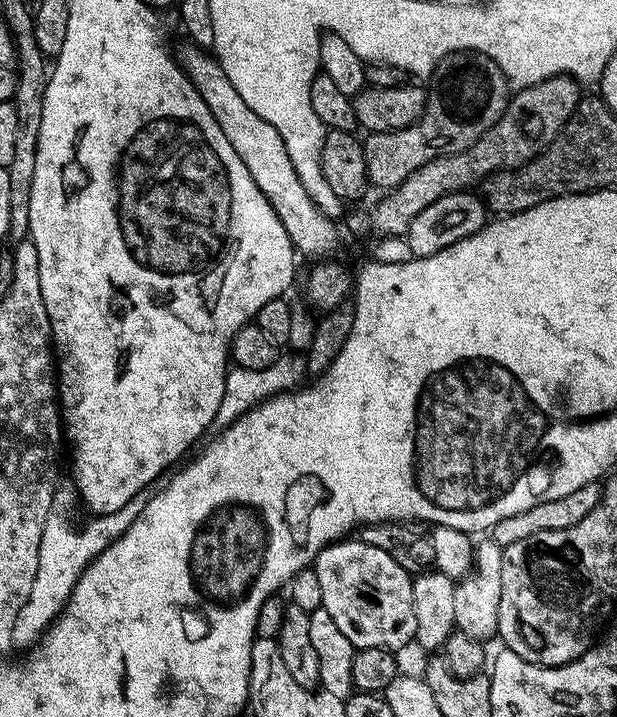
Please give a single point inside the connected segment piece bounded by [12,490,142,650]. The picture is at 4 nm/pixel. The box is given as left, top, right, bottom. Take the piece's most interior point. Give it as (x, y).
(66, 551)

